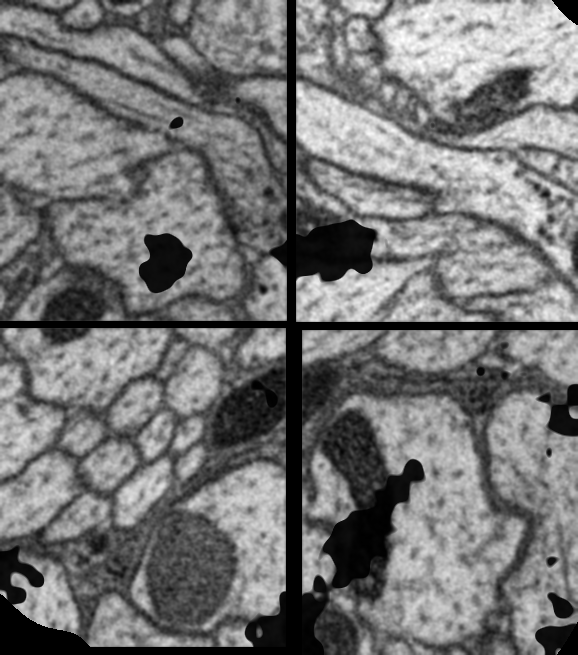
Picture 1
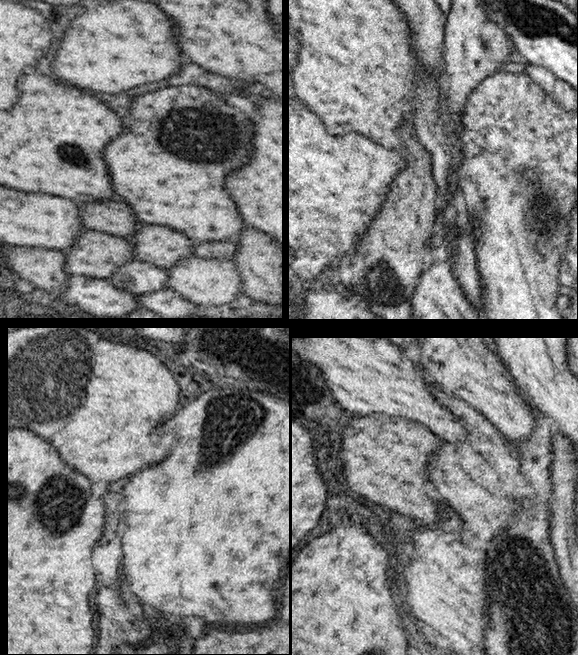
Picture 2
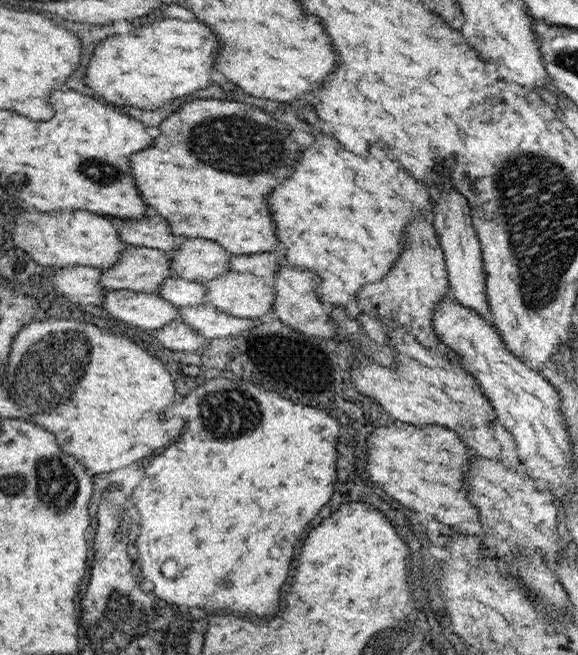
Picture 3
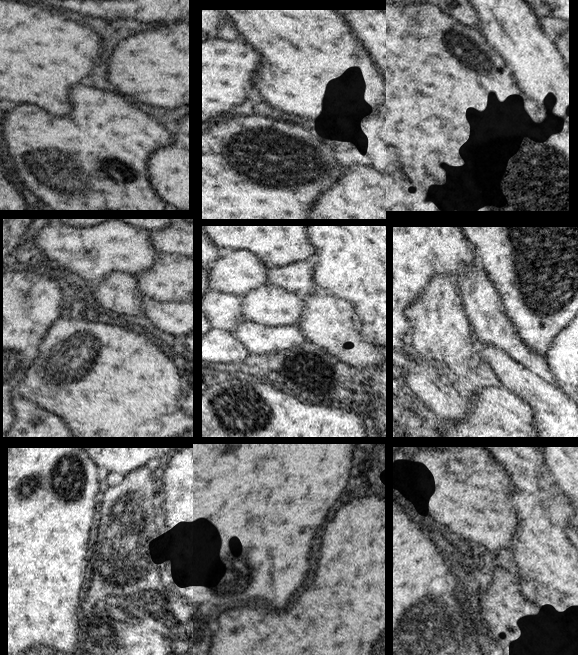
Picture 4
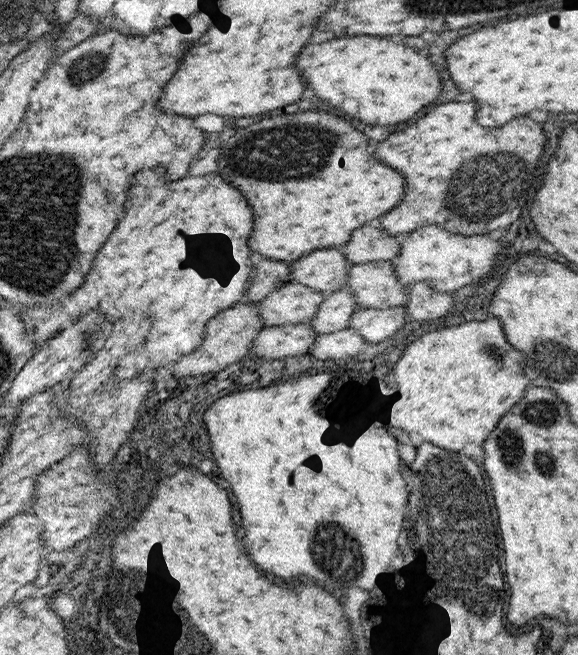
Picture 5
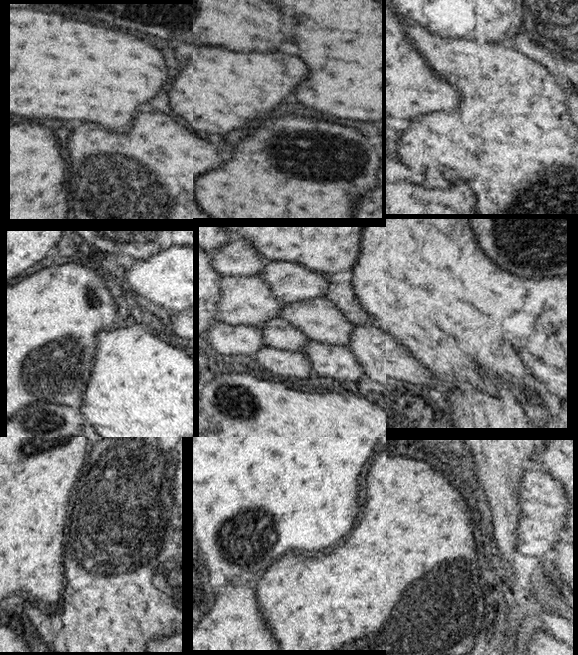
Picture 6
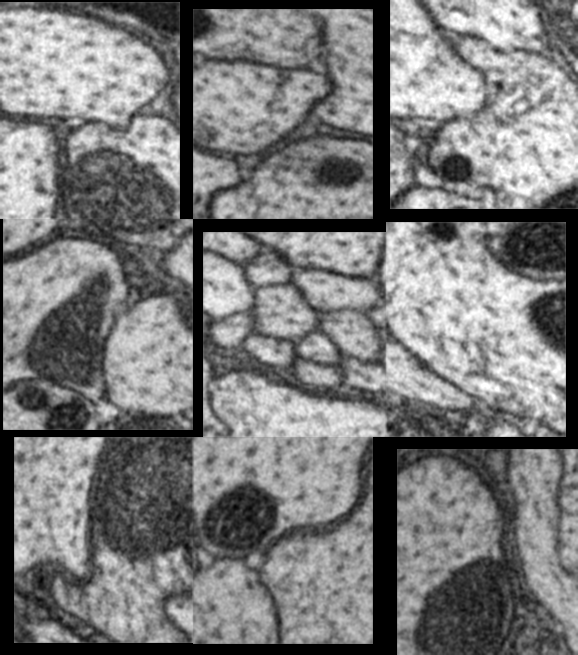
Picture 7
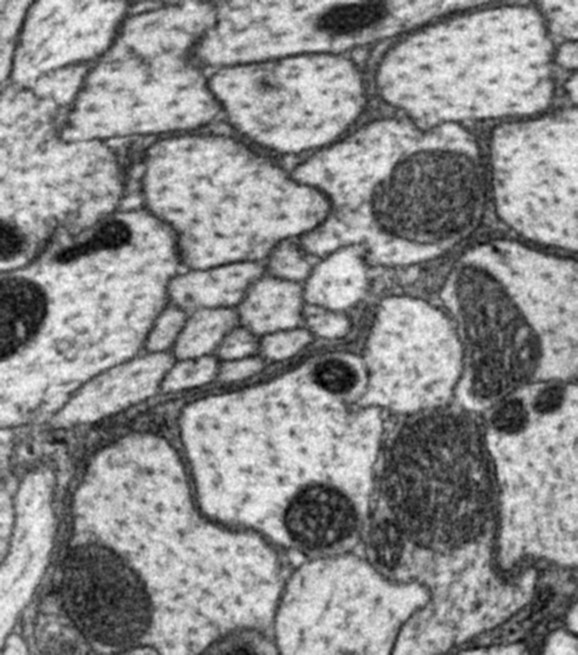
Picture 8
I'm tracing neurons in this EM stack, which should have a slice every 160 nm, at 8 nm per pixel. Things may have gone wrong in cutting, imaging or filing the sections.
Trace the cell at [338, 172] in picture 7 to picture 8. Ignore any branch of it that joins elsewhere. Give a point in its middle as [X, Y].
[228, 206]

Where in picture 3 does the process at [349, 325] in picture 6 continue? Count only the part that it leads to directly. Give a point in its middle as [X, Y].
[249, 296]

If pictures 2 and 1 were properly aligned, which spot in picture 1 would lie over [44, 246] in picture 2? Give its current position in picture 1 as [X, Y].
[95, 477]

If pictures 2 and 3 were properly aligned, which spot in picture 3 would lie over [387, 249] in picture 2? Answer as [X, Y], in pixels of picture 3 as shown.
[389, 258]

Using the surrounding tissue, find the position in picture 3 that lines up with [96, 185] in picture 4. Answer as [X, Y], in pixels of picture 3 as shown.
[100, 194]

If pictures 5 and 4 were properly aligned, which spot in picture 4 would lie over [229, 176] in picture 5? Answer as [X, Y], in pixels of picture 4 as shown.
[357, 185]

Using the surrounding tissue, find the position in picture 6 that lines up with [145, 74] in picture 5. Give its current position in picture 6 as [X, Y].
[431, 69]

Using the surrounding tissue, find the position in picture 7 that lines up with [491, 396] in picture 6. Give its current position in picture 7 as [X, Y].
[490, 408]

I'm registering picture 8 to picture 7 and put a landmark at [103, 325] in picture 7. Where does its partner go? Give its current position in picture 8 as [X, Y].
[476, 333]

